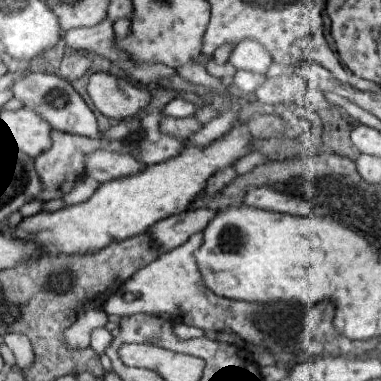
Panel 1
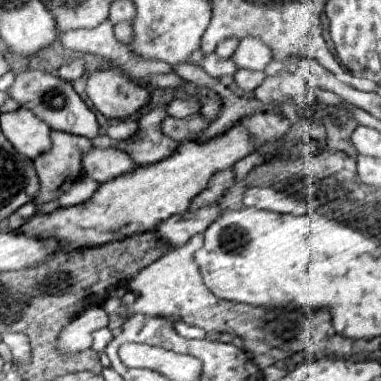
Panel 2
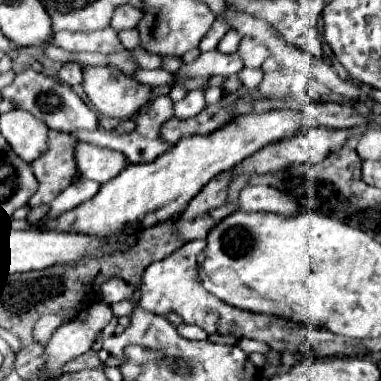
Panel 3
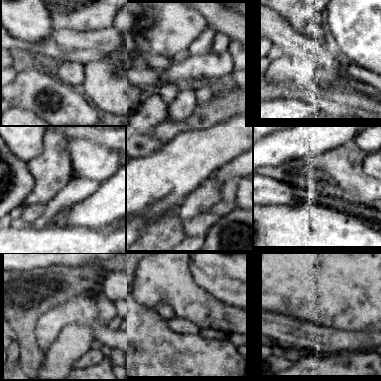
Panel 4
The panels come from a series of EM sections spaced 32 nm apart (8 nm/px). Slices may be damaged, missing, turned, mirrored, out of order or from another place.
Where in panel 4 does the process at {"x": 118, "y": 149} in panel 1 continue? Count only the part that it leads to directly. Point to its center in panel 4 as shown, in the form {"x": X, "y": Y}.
{"x": 53, "y": 169}

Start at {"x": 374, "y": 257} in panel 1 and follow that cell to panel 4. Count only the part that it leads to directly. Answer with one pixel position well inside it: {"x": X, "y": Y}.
{"x": 313, "y": 264}

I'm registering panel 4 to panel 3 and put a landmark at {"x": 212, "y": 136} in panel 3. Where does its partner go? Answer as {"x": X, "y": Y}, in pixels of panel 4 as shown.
{"x": 209, "y": 132}

